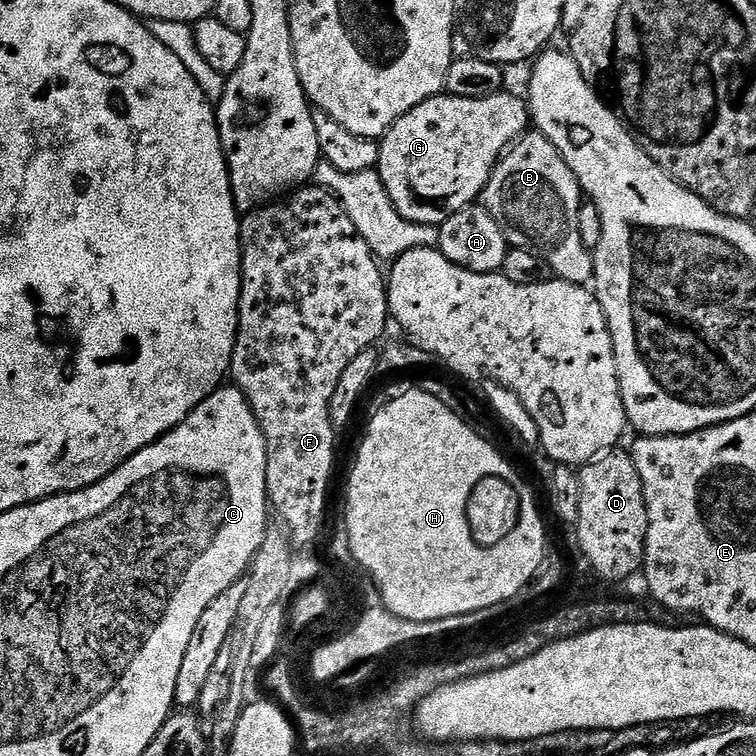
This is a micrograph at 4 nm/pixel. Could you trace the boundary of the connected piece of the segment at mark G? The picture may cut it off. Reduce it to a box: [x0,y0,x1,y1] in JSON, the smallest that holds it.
[378,90,530,226]

